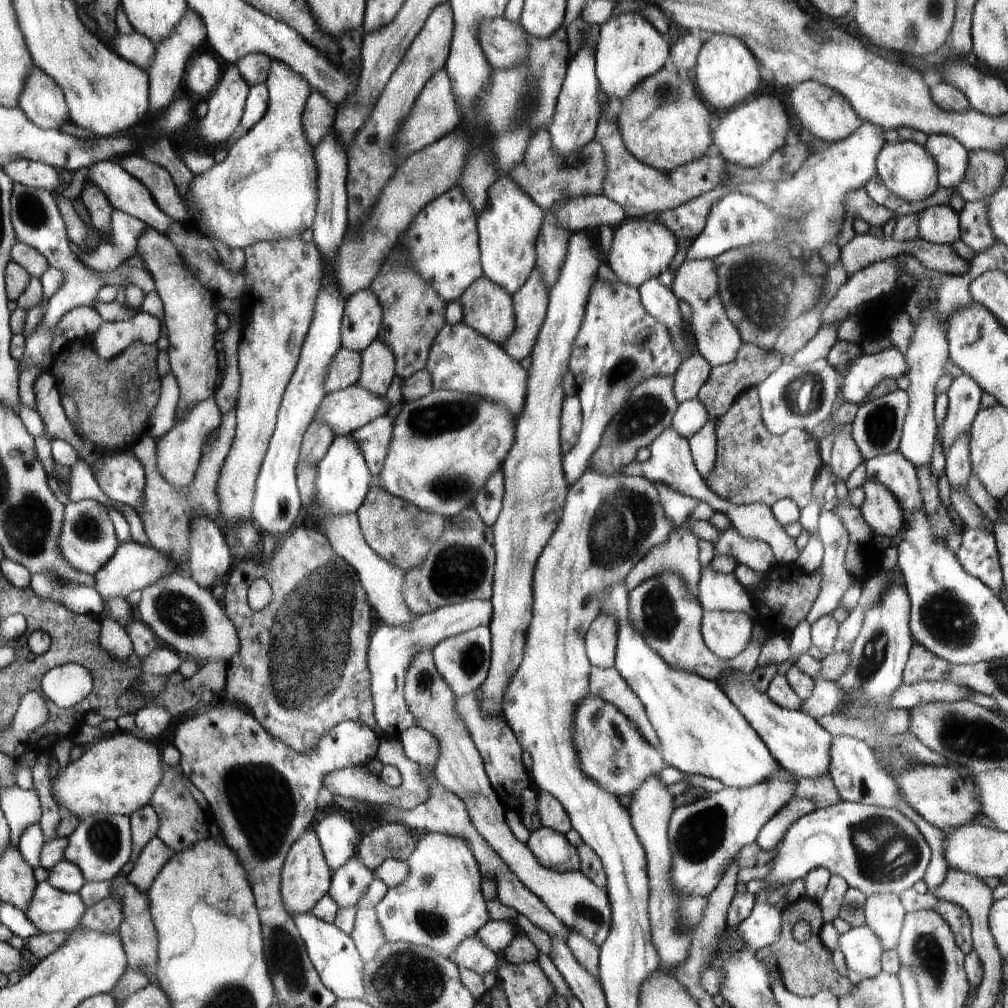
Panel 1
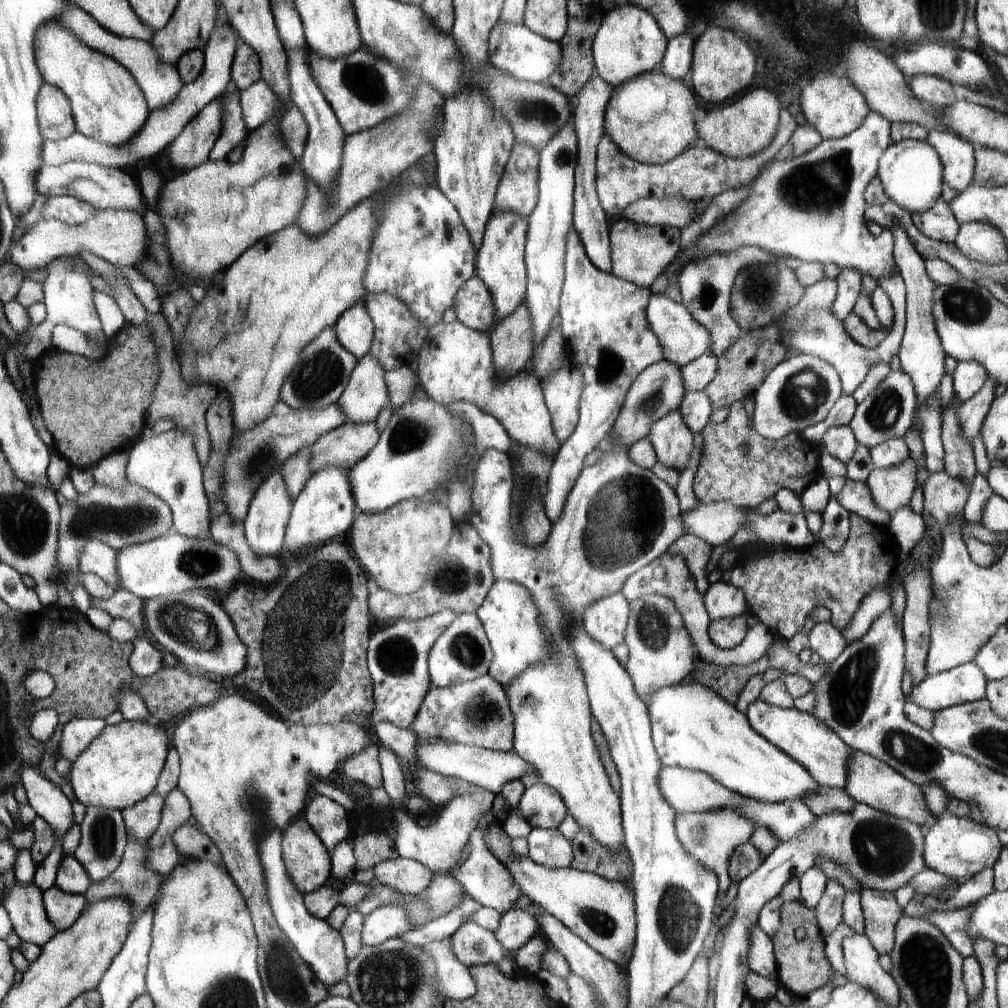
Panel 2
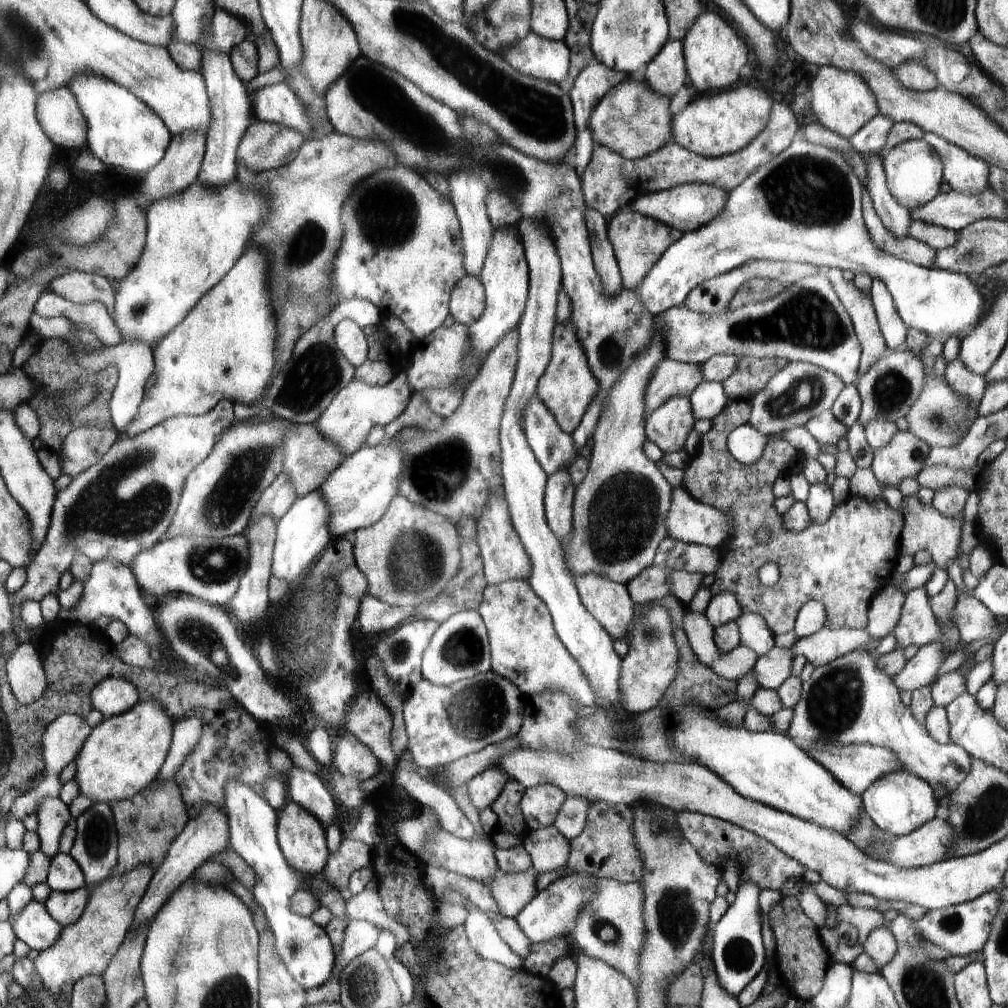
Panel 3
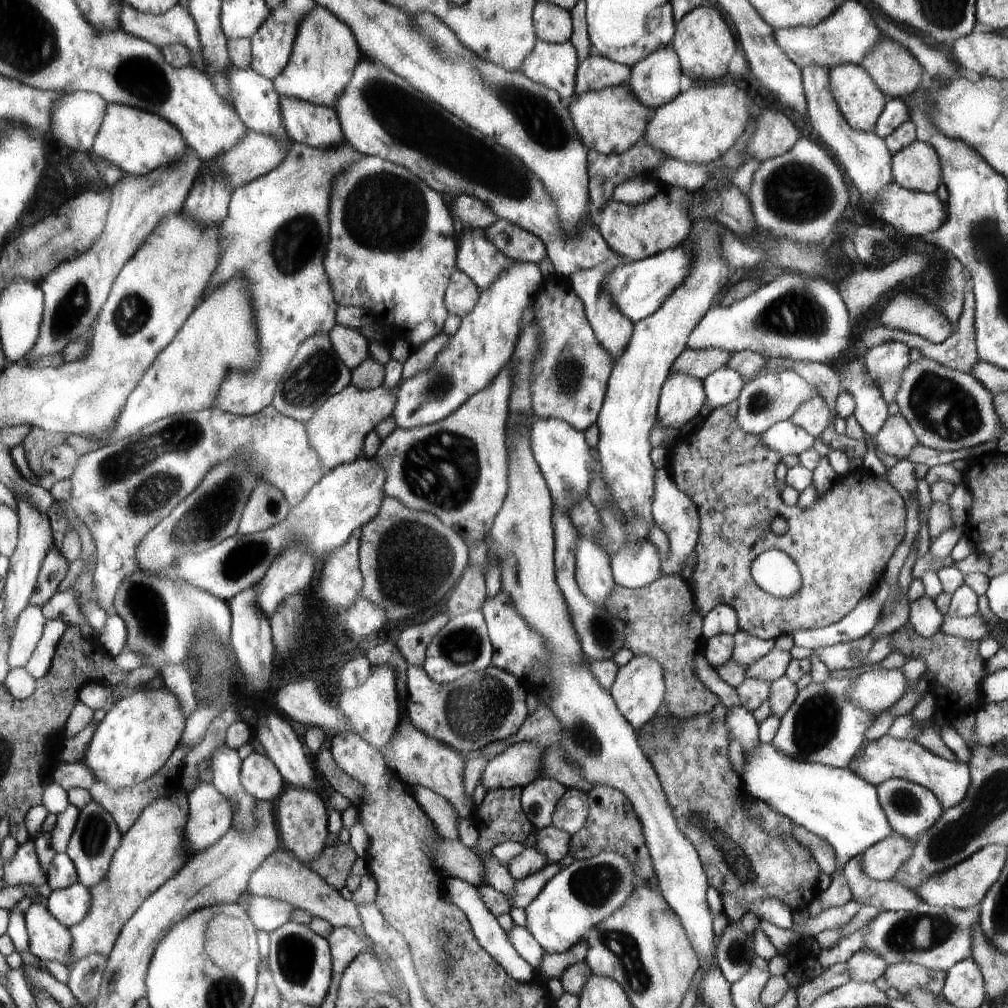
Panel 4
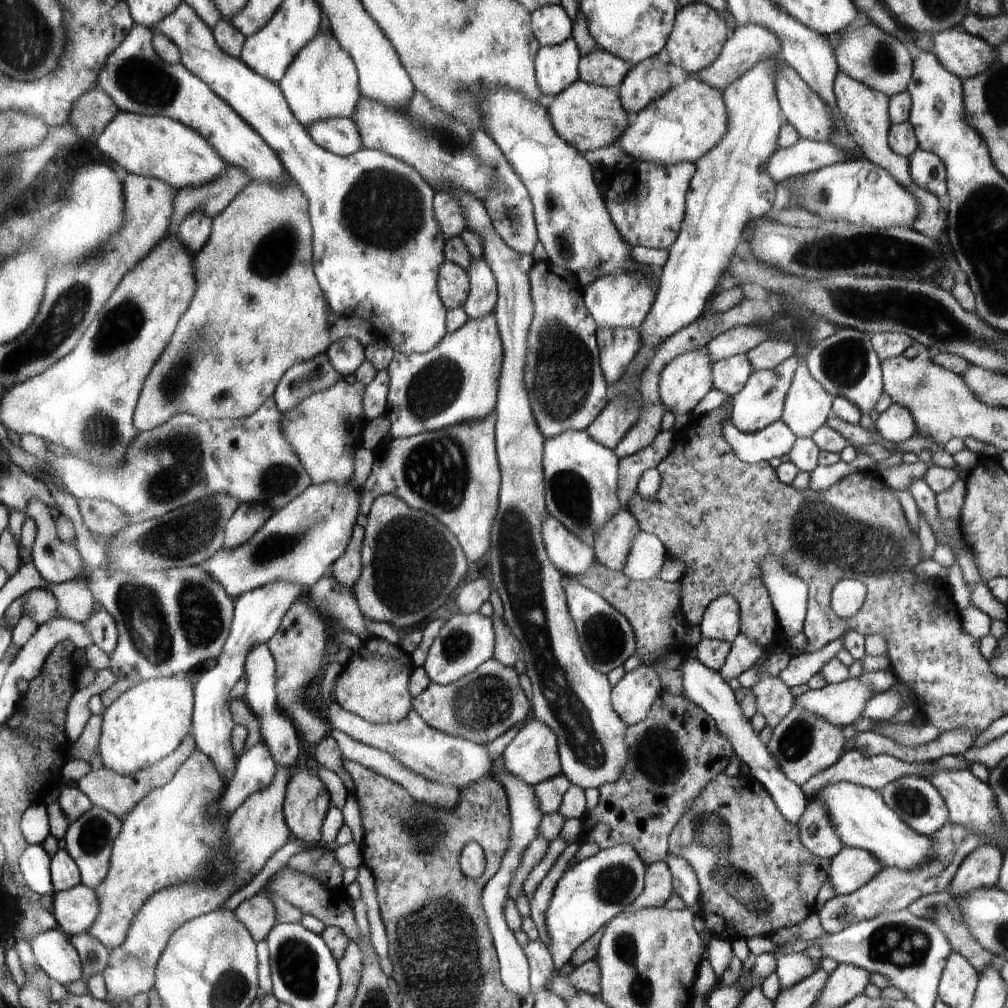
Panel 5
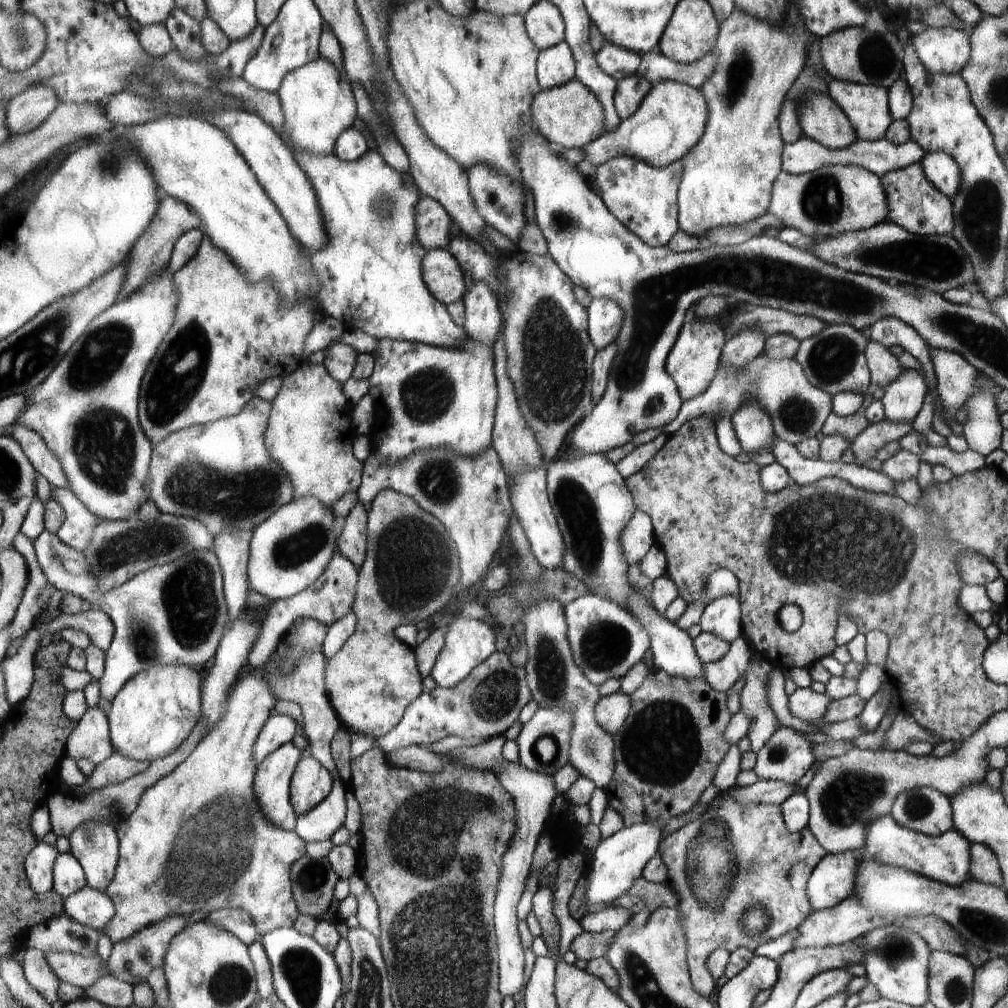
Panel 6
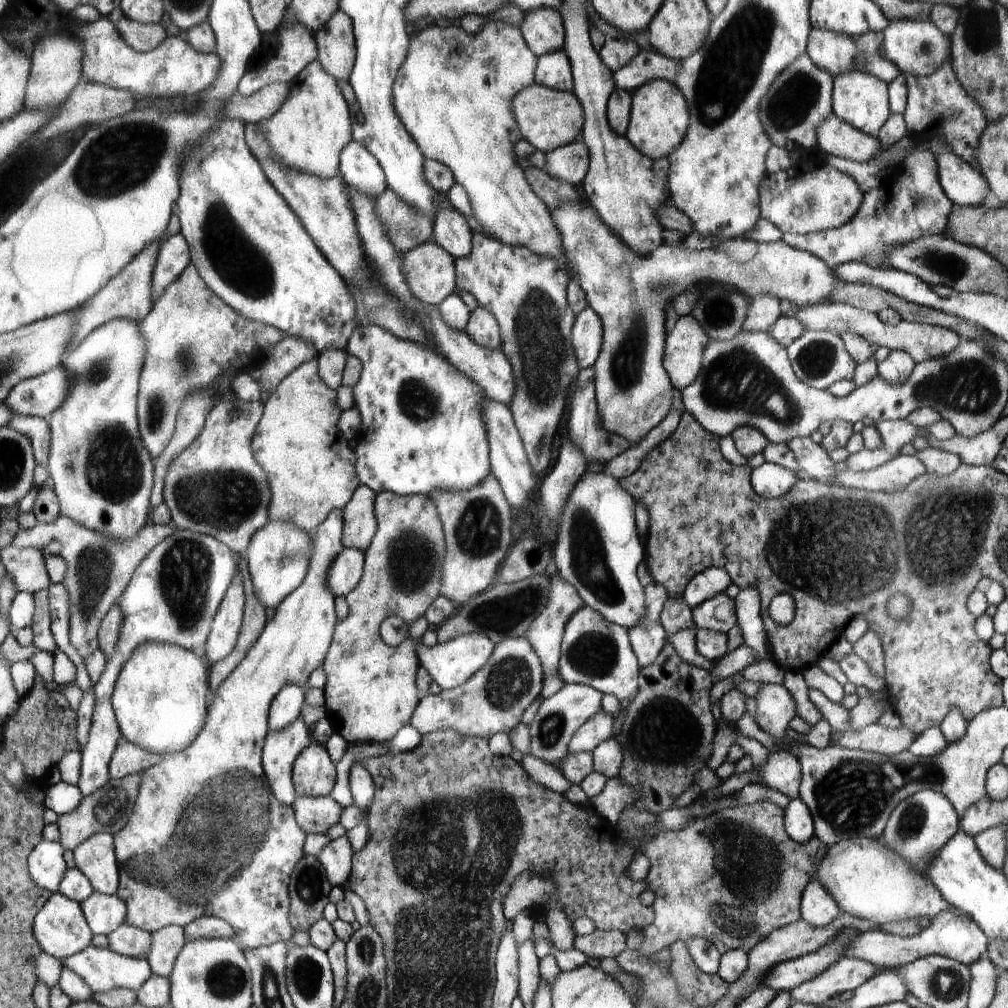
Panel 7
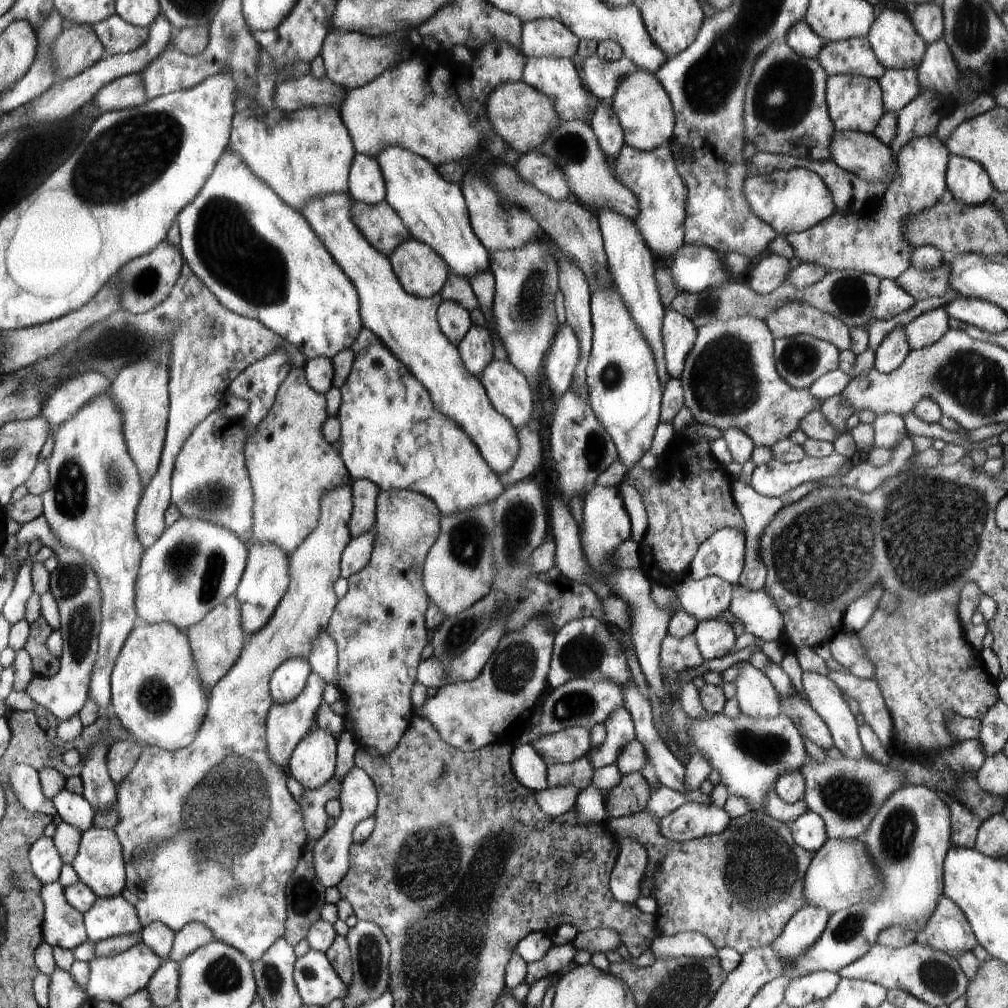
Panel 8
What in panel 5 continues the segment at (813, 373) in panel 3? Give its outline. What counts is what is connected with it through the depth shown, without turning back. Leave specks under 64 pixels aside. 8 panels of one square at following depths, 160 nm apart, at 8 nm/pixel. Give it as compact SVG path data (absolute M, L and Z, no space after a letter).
M793 354L790 358L776 366L776 368L770 370L760 369L750 373L746 384L731 397L731 421L739 431L743 433L757 433L774 421L781 420L785 398L798 363L799 359Z

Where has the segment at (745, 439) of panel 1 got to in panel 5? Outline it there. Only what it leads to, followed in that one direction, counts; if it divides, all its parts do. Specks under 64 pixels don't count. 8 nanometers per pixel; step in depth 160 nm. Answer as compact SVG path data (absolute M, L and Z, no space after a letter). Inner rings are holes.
M731 397L720 407L705 414L702 417L690 416L686 424L678 427L673 431L673 448L668 453L668 456L664 458L663 462L657 466L661 476L661 485L656 495L656 498L652 501L645 499L640 493L636 492L630 498L625 499L628 510L634 515L634 518L638 521L640 530L653 534L660 539L660 542L666 547L668 556L678 557L679 559L685 559L687 564L687 571L682 575L680 580L681 584L681 603L683 615L686 620L692 624L692 626L698 626L700 621L703 620L703 614L707 612L712 601L715 598L722 597L724 595L730 595L739 606L739 617L741 624L741 633L752 640L755 640L764 650L770 648L773 642L776 642L780 635L783 634L781 623L779 622L776 609L773 607L766 587L760 578L760 561L768 554L775 554L784 559L785 565L795 572L806 584L809 586L809 592L806 594L806 605L802 609L802 623L803 633L809 642L807 647L808 652L816 652L820 650L825 644L829 642L841 639L845 632L849 630L858 631L862 636L866 635L880 635L885 638L887 644L886 656L889 658L891 664L891 670L894 672L896 678L900 681L907 682L911 689L916 694L916 702L918 711L922 712L922 716L934 725L941 733L944 731L968 729L973 730L977 736L982 733L994 720L1004 716L1004 712L996 712L996 710L990 710L990 700L998 700L1002 696L984 696L984 690L988 692L988 684L984 684L982 680L982 653L980 650L980 641L967 635L962 629L960 620L958 620L958 610L954 606L954 602L950 600L950 596L938 596L938 590L936 586L938 584L932 584L932 581L921 581L916 577L916 574L912 572L912 568L919 563L923 556L922 544L919 542L919 537L916 532L912 530L907 518L902 516L902 508L898 502L897 496L894 496L894 492L890 488L884 488L884 484L876 482L876 480L870 480L868 472L853 472L844 475L836 484L833 484L825 491L813 491L808 488L806 490L796 490L792 485L785 485L780 482L776 470L774 470L770 463L766 461L754 460L745 463L743 459L739 457L732 450L731 443L726 439L726 435L723 434L723 428L728 421L731 420ZM844 578L856 578L857 581L863 582L867 588L867 595L864 604L860 607L860 610L851 616L849 619L843 619L839 617L831 607L831 596L833 586Z

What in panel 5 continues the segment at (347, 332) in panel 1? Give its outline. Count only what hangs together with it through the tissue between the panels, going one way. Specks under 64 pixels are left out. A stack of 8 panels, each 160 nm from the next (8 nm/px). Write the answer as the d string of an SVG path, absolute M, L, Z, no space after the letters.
M342 337L331 344L326 354L341 375L353 375L365 361L364 349L357 338Z

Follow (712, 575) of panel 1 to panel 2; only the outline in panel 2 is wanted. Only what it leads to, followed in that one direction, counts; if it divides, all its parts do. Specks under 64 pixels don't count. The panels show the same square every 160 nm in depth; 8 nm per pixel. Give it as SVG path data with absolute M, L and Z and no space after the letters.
M722 580L710 584L703 599L711 621L746 615L748 612L744 593Z

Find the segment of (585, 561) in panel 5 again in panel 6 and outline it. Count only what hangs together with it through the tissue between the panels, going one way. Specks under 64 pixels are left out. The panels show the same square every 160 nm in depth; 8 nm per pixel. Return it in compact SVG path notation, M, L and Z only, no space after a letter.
M547 467L526 471L517 475L512 482L512 506L515 506L517 519L527 533L535 557L544 569L555 569L563 566L566 543L559 530L558 519L552 510L551 496L547 490Z

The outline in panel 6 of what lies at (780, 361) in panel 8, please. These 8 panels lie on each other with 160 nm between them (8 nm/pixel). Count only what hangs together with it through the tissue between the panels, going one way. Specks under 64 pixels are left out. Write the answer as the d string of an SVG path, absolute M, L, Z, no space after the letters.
M828 325L820 333L799 342L799 352L795 359L803 367L814 386L829 395L839 392L854 392L865 395L872 390L871 371L867 365L867 342L870 339L863 331L848 325Z

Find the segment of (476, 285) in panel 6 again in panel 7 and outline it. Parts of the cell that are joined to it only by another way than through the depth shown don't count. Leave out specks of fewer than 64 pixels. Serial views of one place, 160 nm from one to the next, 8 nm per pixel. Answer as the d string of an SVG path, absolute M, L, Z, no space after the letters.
M478 305L470 312L465 328L467 335L490 350L502 349L502 335L500 334L498 319L491 310Z

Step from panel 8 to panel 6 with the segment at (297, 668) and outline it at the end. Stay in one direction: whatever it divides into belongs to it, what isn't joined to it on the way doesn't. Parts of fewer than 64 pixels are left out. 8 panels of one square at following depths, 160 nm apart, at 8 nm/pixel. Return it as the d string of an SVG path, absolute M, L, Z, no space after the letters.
M272 715L263 726L262 732L254 746L254 760L259 764L284 743L291 742L292 737L300 732L299 724L290 715Z

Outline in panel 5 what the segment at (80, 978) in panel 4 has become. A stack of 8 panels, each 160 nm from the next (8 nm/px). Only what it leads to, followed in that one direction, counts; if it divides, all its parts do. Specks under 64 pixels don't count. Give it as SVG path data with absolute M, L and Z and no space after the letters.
M88 933L74 935L72 942L78 951L83 970L82 981L88 982L94 974L100 974L107 967L109 961L109 949L98 939L91 937Z

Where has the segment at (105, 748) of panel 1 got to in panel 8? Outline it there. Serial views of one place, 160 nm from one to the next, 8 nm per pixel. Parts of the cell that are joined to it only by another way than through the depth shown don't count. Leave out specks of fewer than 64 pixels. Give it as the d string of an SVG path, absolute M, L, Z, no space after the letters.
M137 622L131 630L111 674L110 710L120 724L129 732L131 739L142 745L175 751L187 747L199 732L206 714L206 694L200 684L201 678L195 657L190 652L186 632L172 623L148 624Z

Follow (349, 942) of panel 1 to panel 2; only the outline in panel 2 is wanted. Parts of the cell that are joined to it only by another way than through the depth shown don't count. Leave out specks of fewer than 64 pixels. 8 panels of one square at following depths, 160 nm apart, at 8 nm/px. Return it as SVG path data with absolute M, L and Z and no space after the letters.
M272 831L268 837L264 838L259 843L259 851L267 875L269 902L279 927L322 984L325 984L328 988L342 982L347 977L348 965L350 965L350 960L346 957L344 951L342 935L324 919L316 918L307 909L307 905L303 901L303 894L292 884L283 861L282 834L280 834L280 831Z

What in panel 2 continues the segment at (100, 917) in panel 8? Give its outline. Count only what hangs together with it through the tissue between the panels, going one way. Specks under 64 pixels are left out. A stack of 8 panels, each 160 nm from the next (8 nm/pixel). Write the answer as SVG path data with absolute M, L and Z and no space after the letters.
M58 885L48 889L44 898L48 914L59 932L70 929L88 905L85 895L64 892Z

